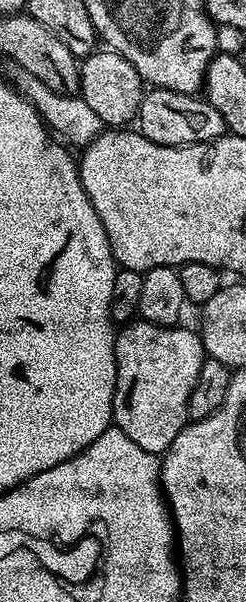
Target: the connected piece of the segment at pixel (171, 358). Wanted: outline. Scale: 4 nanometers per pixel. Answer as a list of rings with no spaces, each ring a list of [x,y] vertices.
[[[130,321],[116,332],[115,361],[117,362],[117,380],[113,394],[113,423],[139,449],[147,449],[147,453],[160,456],[179,437],[179,433],[190,422],[187,401],[191,397],[191,389],[195,389],[195,377],[199,377],[199,369],[207,358],[205,346],[201,343],[200,334],[196,330],[188,331],[185,325],[176,327],[160,327],[144,321]]]

